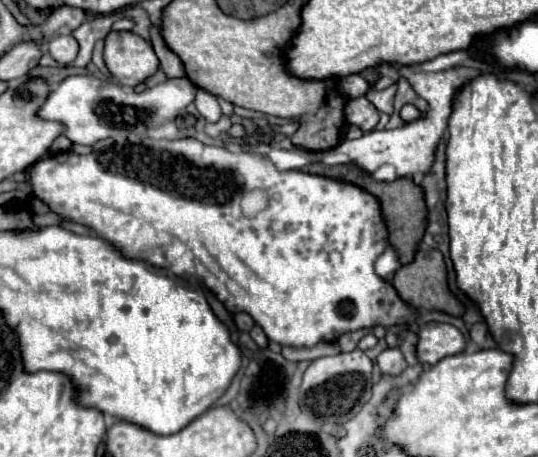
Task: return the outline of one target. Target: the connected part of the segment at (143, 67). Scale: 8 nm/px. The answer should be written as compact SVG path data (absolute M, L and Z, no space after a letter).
M110 31L106 35L104 61L110 75L124 87L136 87L158 69L152 45L132 31Z

